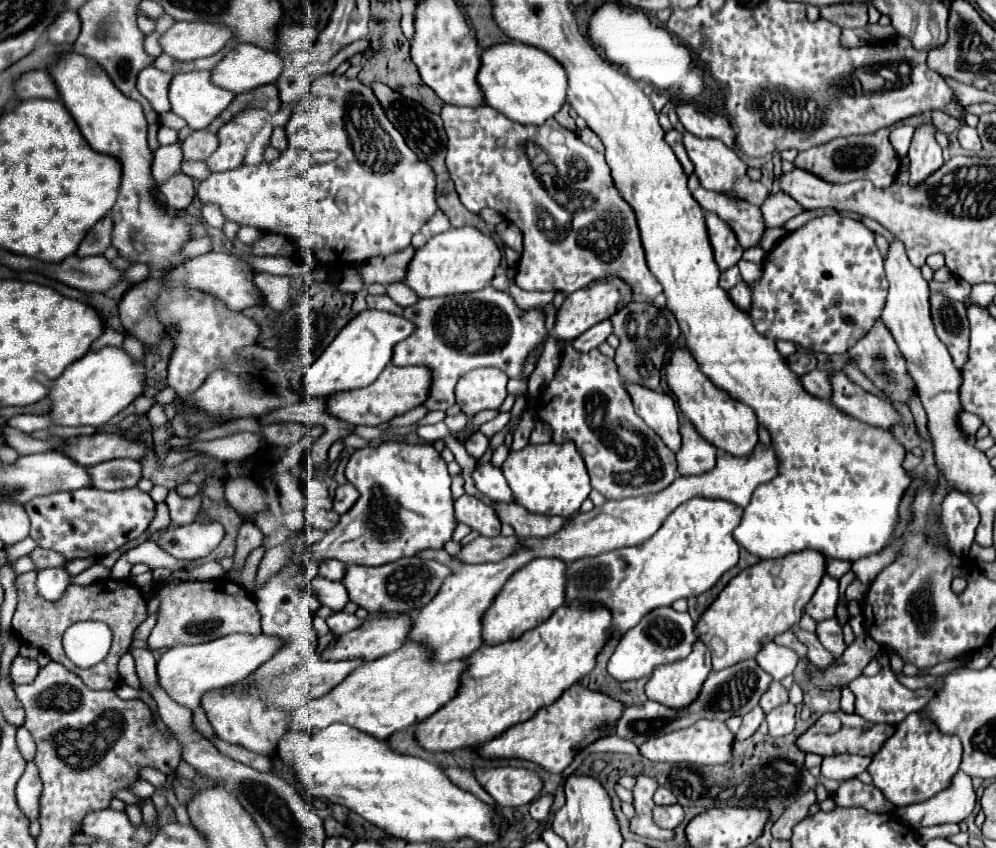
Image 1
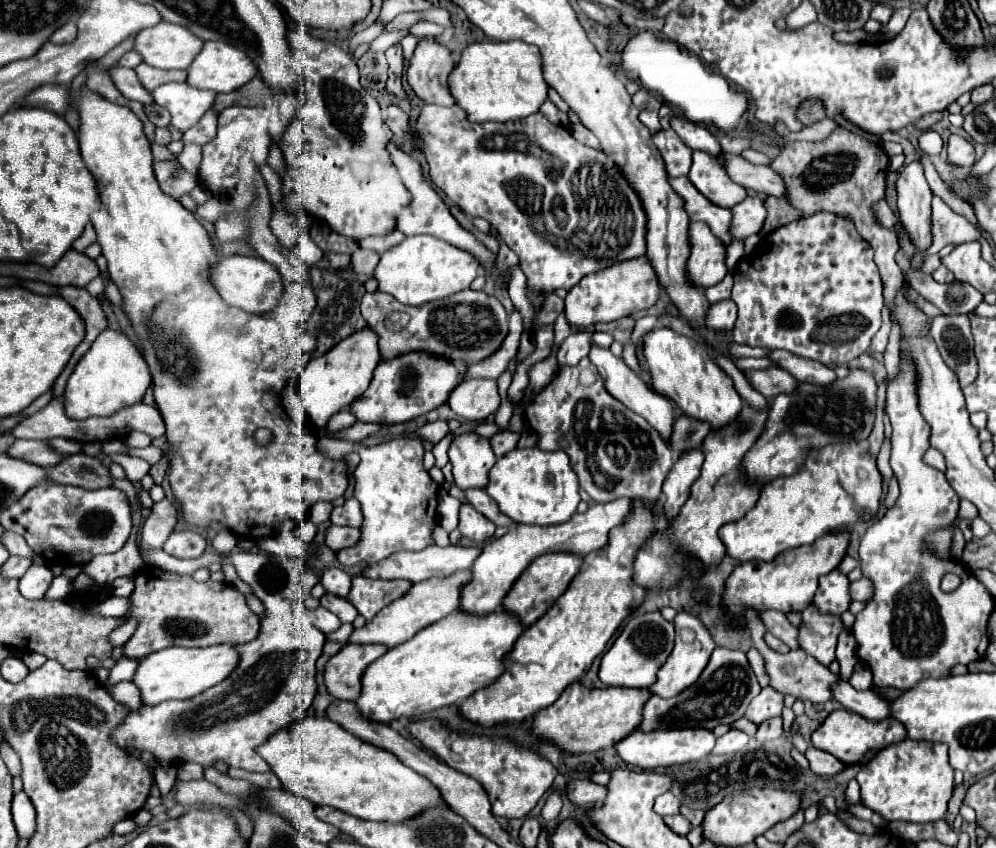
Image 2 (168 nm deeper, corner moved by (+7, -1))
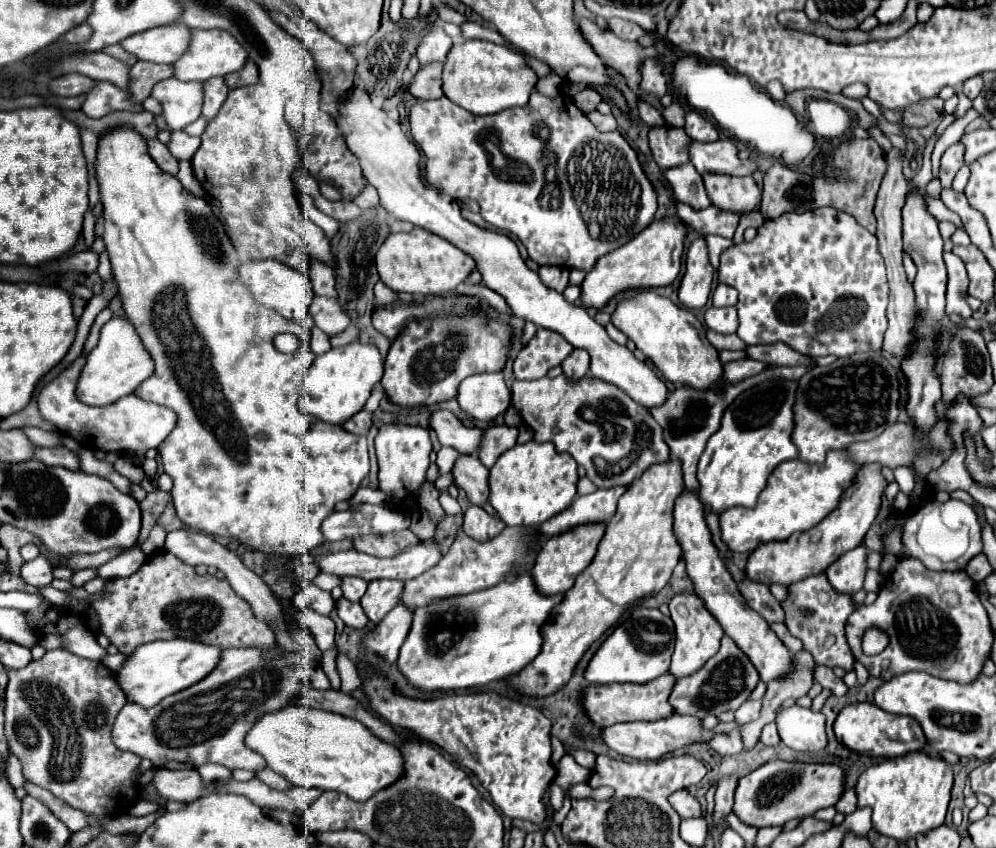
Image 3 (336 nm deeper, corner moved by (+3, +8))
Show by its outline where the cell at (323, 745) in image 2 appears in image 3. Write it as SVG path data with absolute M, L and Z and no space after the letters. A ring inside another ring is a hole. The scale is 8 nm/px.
M289 705L275 713L265 713L247 733L245 743L249 749L261 753L267 767L283 775L291 785L345 793L359 803L391 787L405 773L401 751L395 745L379 741L363 723L303 705Z

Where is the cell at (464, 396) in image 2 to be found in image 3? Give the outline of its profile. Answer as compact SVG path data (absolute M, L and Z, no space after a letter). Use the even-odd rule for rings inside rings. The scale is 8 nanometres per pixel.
M477 373L461 381L457 401L465 415L493 421L511 405L511 395L501 373Z

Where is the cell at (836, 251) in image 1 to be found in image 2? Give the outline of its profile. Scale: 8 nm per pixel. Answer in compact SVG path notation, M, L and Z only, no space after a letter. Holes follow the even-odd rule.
M817 212L809 218L801 218L795 222L789 222L781 228L777 228L775 232L769 232L767 236L763 236L761 242L767 242L767 252L765 252L765 244L761 244L753 254L747 254L741 258L737 270L733 272L733 300L739 308L739 318L735 322L733 328L733 342L737 344L747 344L747 346L755 346L755 344L775 344L775 346L759 346L759 348L767 348L767 350L789 350L795 356L801 358L811 358L817 360L825 366L835 364L835 366L845 366L847 362L859 358L861 354L865 354L871 346L871 338L877 334L877 330L881 328L881 310L884 307L883 285L881 277L875 262L873 262L873 254L871 254L871 246L867 246L867 242L863 242L863 238L859 236L859 232L855 230L855 224L851 224L845 218L839 218L831 212Z

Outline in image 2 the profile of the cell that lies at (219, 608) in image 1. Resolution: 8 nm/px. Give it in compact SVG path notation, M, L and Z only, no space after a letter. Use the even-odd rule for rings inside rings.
M143 566L135 576L135 590L129 596L129 612L123 620L135 618L137 630L123 646L123 656L139 660L167 646L207 648L215 644L245 644L259 636L259 618L249 610L245 596L227 582L195 582L191 576L165 572L157 566Z

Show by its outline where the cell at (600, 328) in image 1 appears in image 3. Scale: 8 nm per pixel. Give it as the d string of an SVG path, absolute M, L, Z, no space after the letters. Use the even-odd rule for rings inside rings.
M575 347L561 363L563 367L563 373L571 379L579 379L583 375L589 373L589 353L585 349L579 349Z

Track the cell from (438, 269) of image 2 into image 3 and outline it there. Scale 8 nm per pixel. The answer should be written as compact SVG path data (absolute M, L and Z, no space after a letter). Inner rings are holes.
M415 227L409 233L393 233L385 239L381 249L377 251L375 265L381 281L393 291L405 291L419 297L433 297L453 293L459 283L463 283L471 271L475 269L475 261L471 255L463 253L447 239Z

